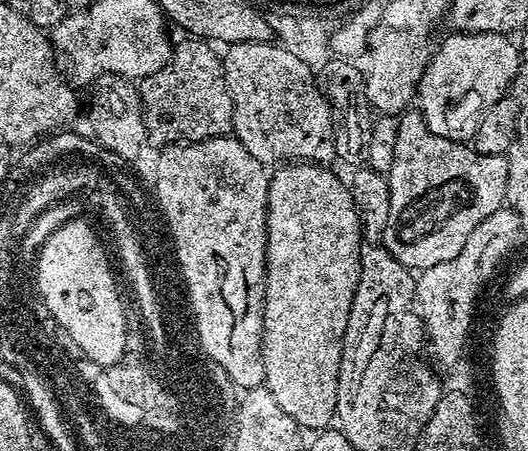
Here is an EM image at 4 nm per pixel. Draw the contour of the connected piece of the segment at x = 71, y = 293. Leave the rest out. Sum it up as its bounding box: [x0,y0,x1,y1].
[37,219,124,366]

